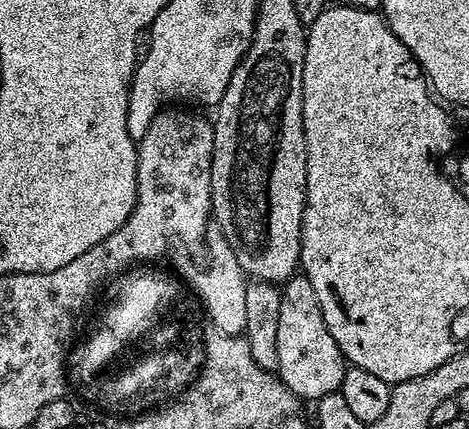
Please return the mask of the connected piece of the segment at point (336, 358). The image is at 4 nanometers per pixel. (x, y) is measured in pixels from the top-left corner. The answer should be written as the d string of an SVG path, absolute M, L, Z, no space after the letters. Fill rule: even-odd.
M302 275L290 277L281 285L277 363L277 375L285 387L289 387L289 391L307 403L318 403L325 395L340 392L343 377L349 368L337 347L337 339L333 339L333 335L329 335L329 327L325 327L325 315L321 315L321 303L317 303L317 291L313 291L313 283L309 283L309 279Z

